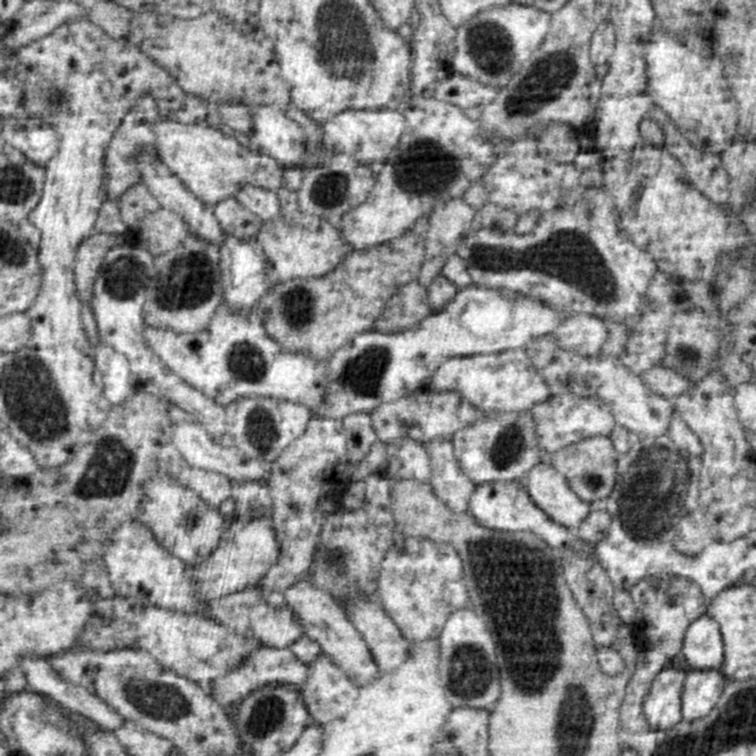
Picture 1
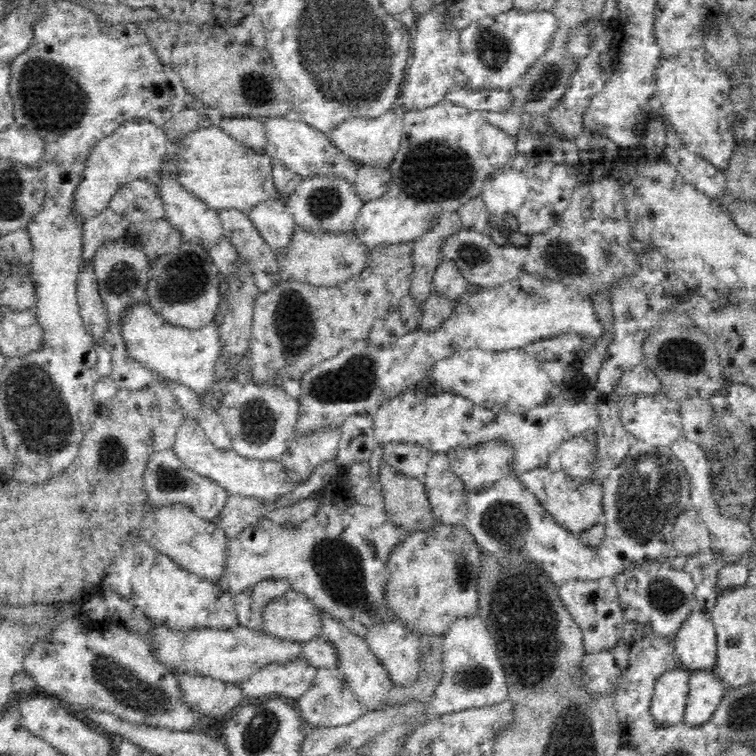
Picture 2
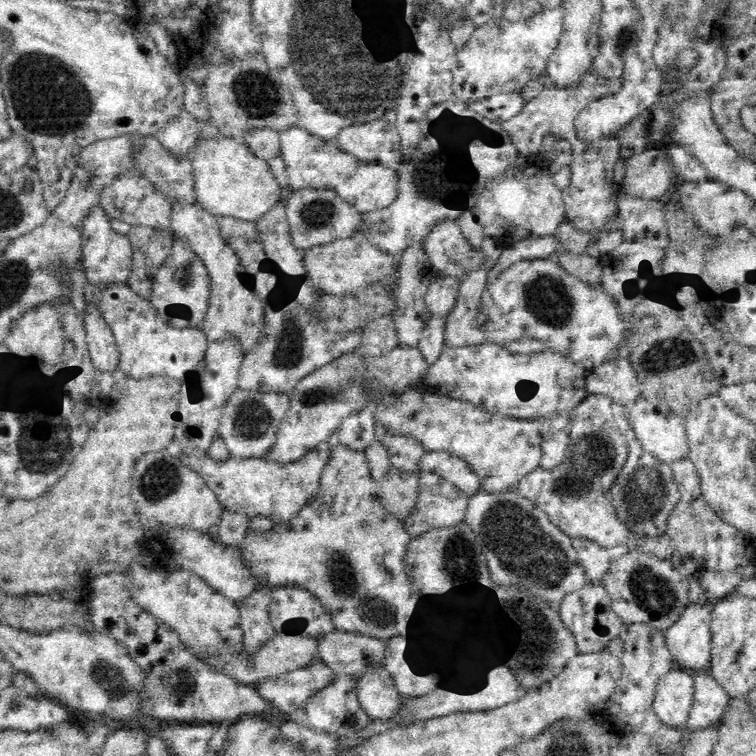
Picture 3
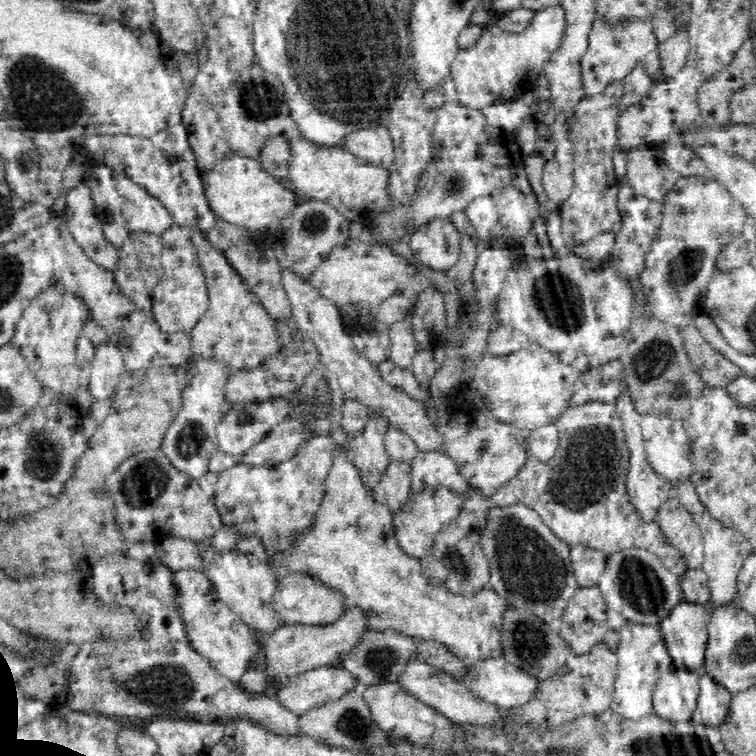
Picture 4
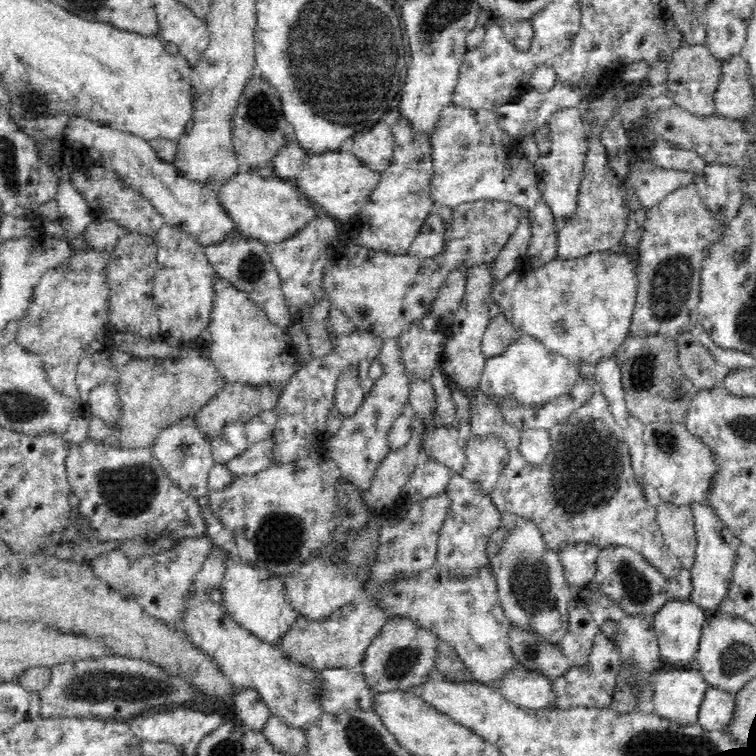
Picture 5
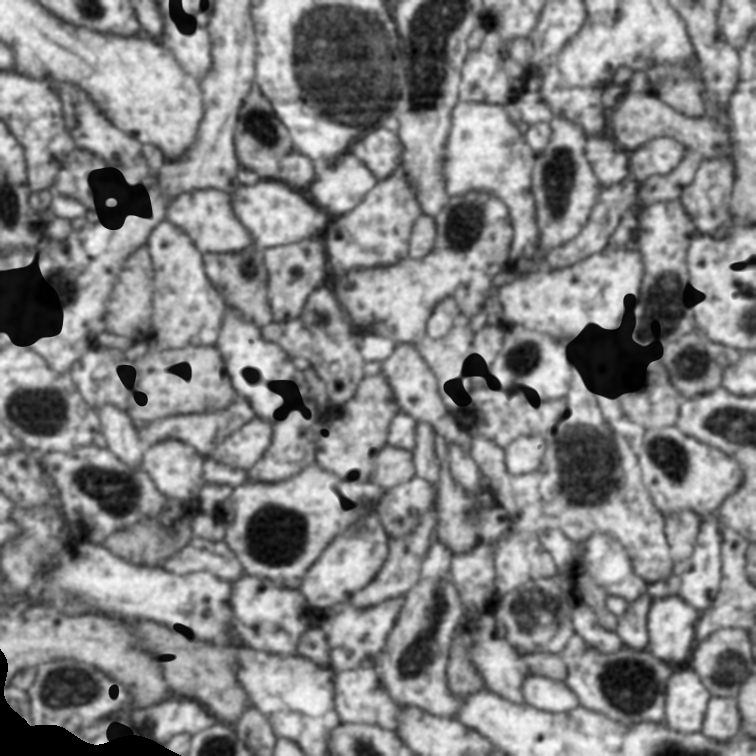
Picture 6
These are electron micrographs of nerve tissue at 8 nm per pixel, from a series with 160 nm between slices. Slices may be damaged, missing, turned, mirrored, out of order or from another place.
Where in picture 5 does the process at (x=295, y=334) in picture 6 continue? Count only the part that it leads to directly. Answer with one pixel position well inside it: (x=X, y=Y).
(x=350, y=394)

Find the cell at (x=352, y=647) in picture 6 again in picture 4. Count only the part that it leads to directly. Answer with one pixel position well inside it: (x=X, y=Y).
(x=292, y=650)

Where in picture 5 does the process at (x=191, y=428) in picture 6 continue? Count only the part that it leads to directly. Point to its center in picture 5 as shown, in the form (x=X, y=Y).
(x=235, y=402)

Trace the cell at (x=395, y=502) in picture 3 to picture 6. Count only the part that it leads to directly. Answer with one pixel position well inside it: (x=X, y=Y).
(x=393, y=467)

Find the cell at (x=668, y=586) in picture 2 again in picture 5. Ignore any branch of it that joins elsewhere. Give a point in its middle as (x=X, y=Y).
(x=624, y=575)

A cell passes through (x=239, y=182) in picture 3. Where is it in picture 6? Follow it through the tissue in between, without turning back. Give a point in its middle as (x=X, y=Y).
(x=275, y=217)

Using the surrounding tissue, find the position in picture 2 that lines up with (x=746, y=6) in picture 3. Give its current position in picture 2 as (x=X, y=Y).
(x=746, y=6)

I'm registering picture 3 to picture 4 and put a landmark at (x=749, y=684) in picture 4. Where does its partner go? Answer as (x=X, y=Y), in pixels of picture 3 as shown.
(x=749, y=684)

